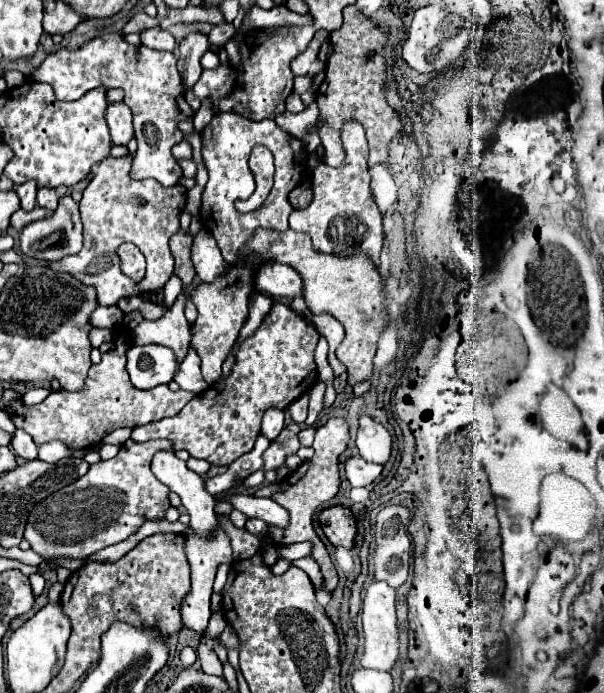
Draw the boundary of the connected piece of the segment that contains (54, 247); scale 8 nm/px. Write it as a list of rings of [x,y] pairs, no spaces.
[[[63,196],[59,200],[57,210],[53,212],[51,218],[43,218],[39,222],[27,224],[21,232],[19,232],[19,252],[23,256],[31,256],[35,260],[43,260],[43,262],[51,262],[51,260],[61,260],[65,256],[77,254],[83,246],[83,238],[81,238],[81,220],[79,220],[79,206],[71,196]]]

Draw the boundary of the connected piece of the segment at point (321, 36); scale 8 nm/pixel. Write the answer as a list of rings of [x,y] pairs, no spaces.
[[[323,30],[315,32],[311,44],[307,44],[307,48],[299,56],[295,56],[295,60],[291,62],[291,72],[295,72],[295,76],[315,76],[317,72],[325,70],[325,64],[317,58],[317,52],[327,38],[329,38],[327,32]]]

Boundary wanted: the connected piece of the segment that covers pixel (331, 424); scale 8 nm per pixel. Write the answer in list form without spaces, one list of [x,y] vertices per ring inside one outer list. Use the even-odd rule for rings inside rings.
[[[329,418],[323,426],[319,426],[315,430],[315,440],[313,440],[313,458],[303,462],[297,470],[289,472],[281,482],[279,482],[279,488],[271,498],[283,506],[287,512],[289,512],[289,526],[287,528],[275,528],[273,524],[267,524],[267,536],[273,544],[281,544],[281,546],[289,546],[289,544],[295,544],[295,542],[313,542],[313,548],[311,548],[311,558],[319,564],[321,572],[323,572],[323,588],[325,592],[333,592],[335,586],[337,586],[337,570],[329,558],[329,552],[325,550],[323,542],[317,538],[315,530],[313,530],[313,514],[317,510],[323,508],[325,502],[329,502],[337,490],[339,490],[339,454],[347,448],[347,440],[349,440],[349,426],[343,418]]]

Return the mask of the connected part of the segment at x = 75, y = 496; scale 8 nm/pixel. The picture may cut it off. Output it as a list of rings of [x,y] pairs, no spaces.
[[[127,440],[115,458],[93,464],[83,478],[37,502],[29,512],[23,538],[49,562],[59,556],[85,558],[105,546],[125,540],[143,522],[165,516],[165,510],[169,508],[169,488],[161,484],[149,468],[155,450],[173,448],[169,440]]]

